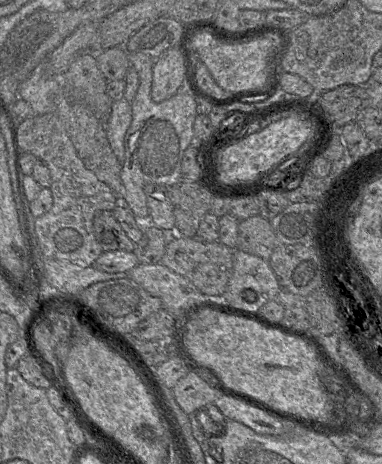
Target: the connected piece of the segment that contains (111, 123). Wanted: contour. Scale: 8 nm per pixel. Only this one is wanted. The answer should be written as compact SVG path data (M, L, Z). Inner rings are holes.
M124 98L119 100L114 100L111 106L111 112L105 123L105 132L110 144L110 147L118 159L119 163L123 164L124 161L124 136L128 130L132 120L131 104L126 101Z

